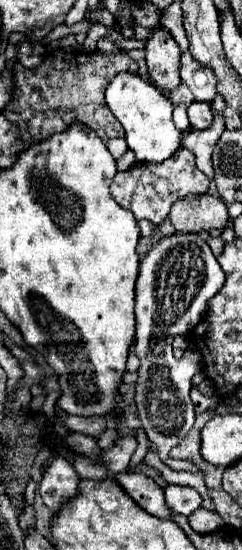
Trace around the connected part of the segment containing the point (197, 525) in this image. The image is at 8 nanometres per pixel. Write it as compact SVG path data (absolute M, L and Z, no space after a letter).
M197 508L191 516L189 516L189 524L195 532L199 534L209 534L217 528L223 526L223 520L217 512L211 512L211 510L205 510L205 508Z

